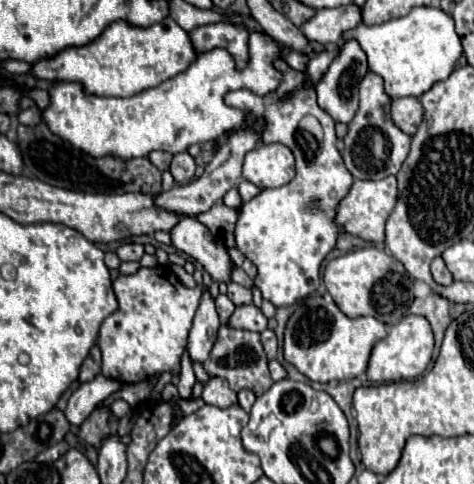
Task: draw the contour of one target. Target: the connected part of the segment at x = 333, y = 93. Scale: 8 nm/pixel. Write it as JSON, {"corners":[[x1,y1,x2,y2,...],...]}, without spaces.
{"corners":[[348,40,342,44,342,50,338,54,338,58,330,64,328,74,322,78,322,82,316,86,316,96,318,96,318,106,328,112,336,122,344,122,348,124,356,110,358,110,358,84,362,80,362,76,368,72,368,64,366,64,366,54,360,48,360,44,356,40]]}

